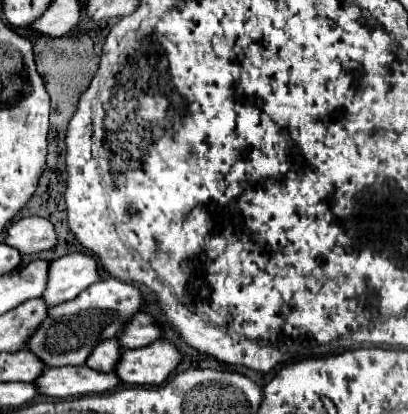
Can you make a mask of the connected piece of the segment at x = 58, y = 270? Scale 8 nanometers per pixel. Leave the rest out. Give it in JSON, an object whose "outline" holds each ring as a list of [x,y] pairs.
{"outline":[[[70,253],[50,263],[48,287],[42,297],[48,305],[58,305],[74,299],[96,281],[100,281],[100,269],[94,257],[86,253]]]}

